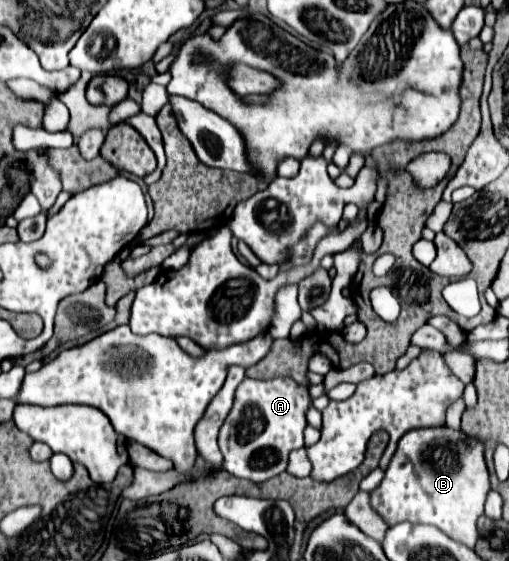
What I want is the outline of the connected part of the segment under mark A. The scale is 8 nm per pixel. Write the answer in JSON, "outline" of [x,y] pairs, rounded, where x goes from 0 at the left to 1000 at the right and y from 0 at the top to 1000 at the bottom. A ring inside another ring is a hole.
{"outline":[[[546,672],[530,679],[479,676],[464,697],[460,725],[448,747],[464,747],[464,765],[432,779],[432,804],[440,811],[436,832],[472,854],[499,861],[519,861],[562,840],[566,811],[578,800],[597,793],[597,761],[601,761],[601,729],[609,725],[605,690],[578,683],[570,672]]]}

